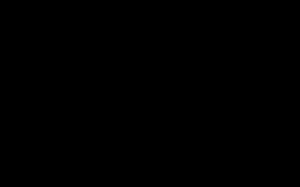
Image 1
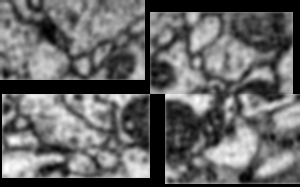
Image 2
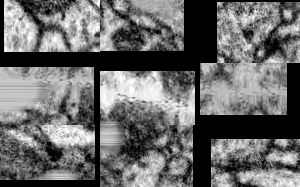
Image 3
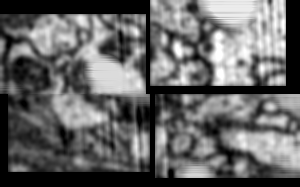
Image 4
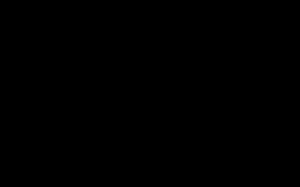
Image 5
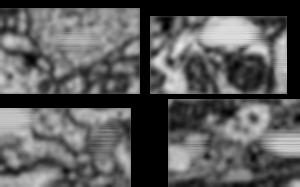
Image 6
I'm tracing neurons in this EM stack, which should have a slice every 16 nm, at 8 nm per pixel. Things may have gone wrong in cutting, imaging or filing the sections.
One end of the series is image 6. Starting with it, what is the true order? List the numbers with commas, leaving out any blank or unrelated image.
6, 4, 3, 2

